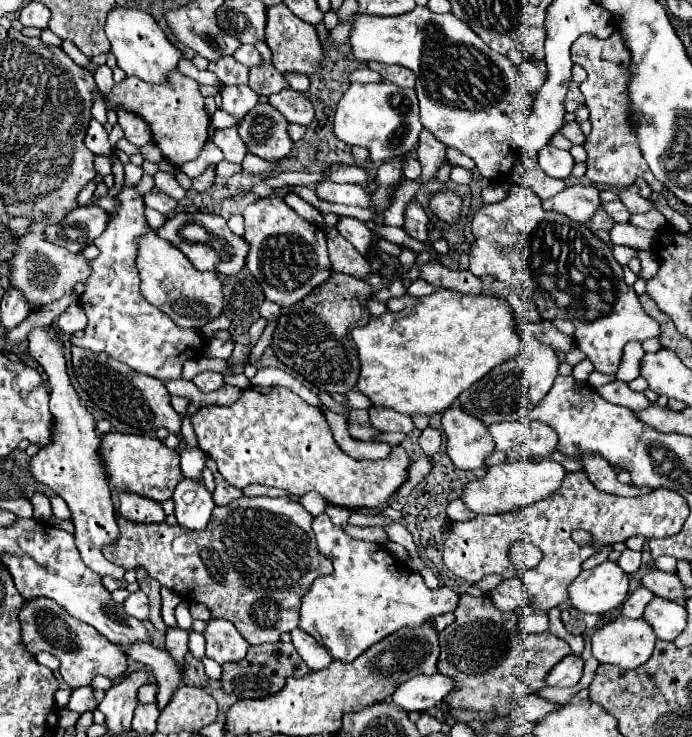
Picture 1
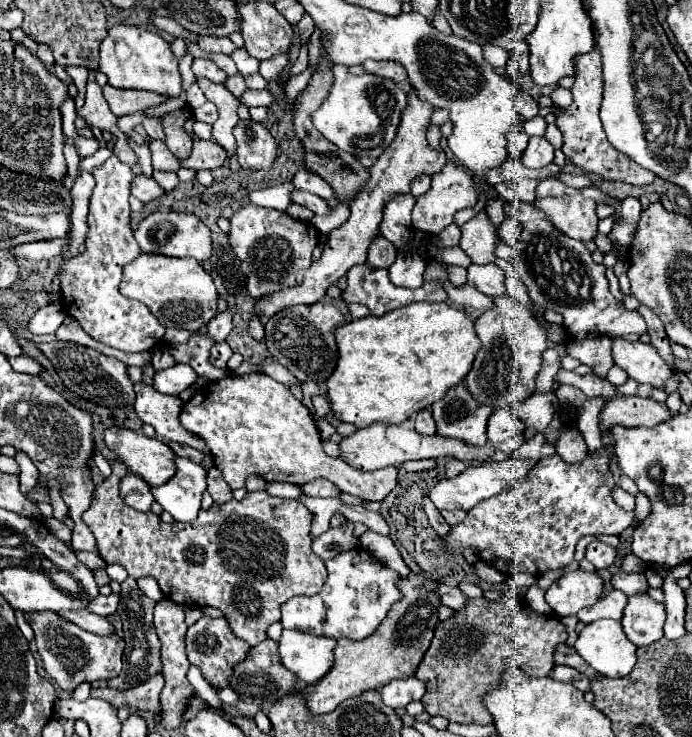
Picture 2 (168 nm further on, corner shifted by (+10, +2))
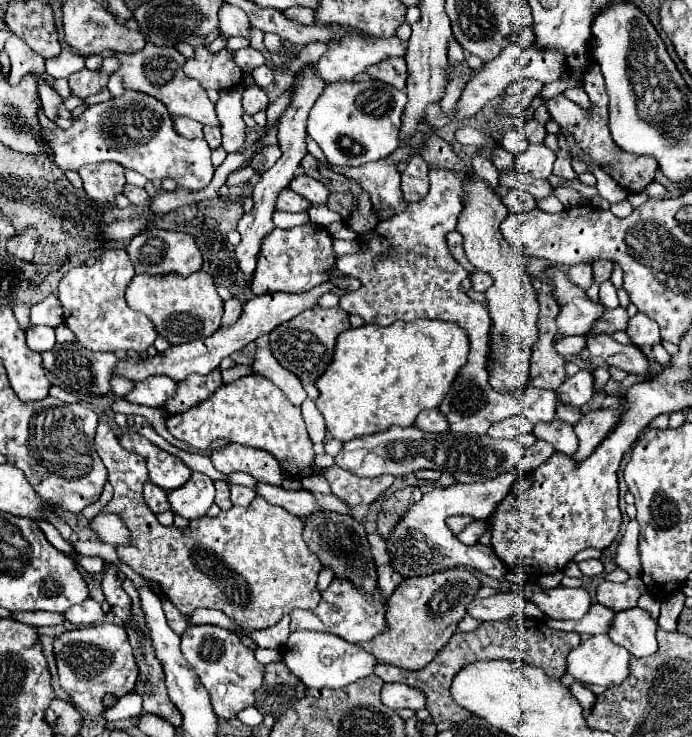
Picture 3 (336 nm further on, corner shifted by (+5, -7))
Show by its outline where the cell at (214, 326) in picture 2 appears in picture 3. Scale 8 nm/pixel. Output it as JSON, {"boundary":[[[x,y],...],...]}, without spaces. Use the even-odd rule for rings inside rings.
{"boundary":[[[231,297],[229,301],[225,301],[225,313],[223,313],[223,325],[231,325],[239,313],[241,313],[241,301],[237,297]]]}

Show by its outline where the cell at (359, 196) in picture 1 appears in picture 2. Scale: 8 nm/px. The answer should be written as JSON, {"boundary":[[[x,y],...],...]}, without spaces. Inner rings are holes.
{"boundary":[[[306,170],[298,172],[294,176],[294,186],[298,190],[308,190],[308,192],[312,192],[312,194],[328,200],[328,202],[334,200],[334,188],[322,176],[318,176],[314,172],[306,172]]]}

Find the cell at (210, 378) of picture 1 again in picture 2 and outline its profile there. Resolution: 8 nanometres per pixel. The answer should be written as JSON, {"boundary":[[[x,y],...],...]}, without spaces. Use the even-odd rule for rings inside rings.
{"boundary":[[[176,364],[154,374],[154,388],[162,394],[178,396],[198,380],[198,374],[188,364]]]}

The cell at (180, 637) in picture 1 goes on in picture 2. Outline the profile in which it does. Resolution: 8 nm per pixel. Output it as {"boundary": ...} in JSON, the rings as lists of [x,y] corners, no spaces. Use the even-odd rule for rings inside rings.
{"boundary":[[[158,672],[150,676],[144,684],[130,688],[126,692],[114,690],[114,688],[92,688],[94,698],[102,698],[110,702],[114,708],[120,708],[122,704],[134,706],[138,710],[154,710],[160,712],[160,692],[164,688],[164,674]]]}

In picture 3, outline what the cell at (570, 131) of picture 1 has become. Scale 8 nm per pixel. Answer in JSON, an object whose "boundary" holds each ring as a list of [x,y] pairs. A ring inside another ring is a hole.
{"boundary":[[[561,149],[561,151],[559,151],[559,155],[557,155],[553,175],[563,177],[563,179],[567,179],[567,181],[577,179],[577,173],[571,169],[571,157],[569,157],[569,153],[567,153],[567,151],[563,151],[563,149]]]}

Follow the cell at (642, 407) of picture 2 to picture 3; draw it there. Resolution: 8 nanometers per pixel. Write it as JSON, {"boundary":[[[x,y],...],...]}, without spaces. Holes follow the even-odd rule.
{"boundary":[[[619,409],[585,411],[581,415],[581,419],[573,425],[575,435],[579,439],[579,447],[571,455],[571,459],[575,459],[575,461],[587,459],[595,451],[595,447],[599,445],[599,441],[603,441],[603,437],[611,429],[615,429],[617,423],[619,423]]]}

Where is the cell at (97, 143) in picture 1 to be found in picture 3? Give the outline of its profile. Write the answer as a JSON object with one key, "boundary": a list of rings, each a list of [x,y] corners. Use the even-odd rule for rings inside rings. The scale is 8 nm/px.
{"boundary":[[[31,71],[31,75],[37,77],[37,89],[39,89],[39,97],[41,97],[41,101],[43,101],[43,107],[45,107],[45,115],[47,115],[49,119],[53,119],[53,117],[57,115],[57,107],[63,103],[63,99],[45,83],[45,79],[43,79],[41,73]]]}

